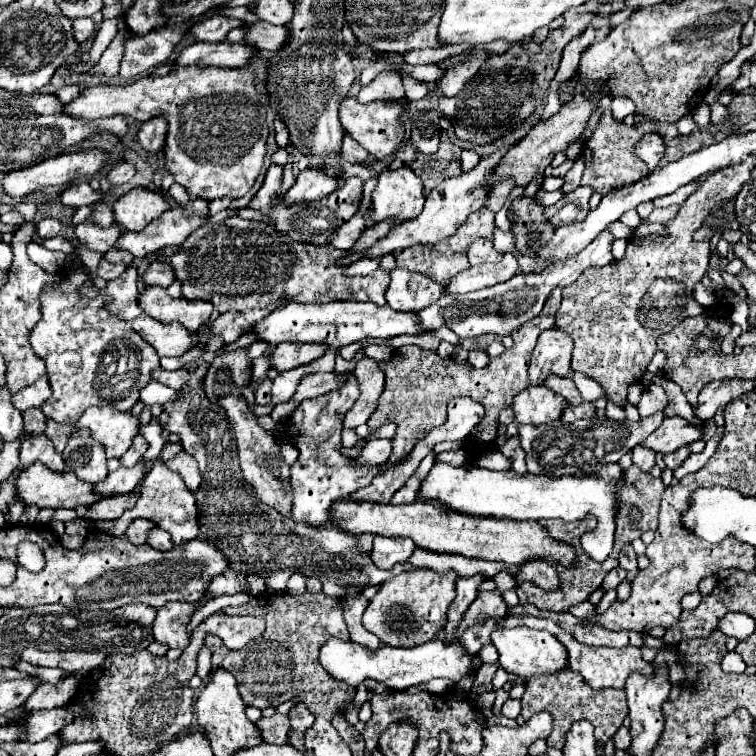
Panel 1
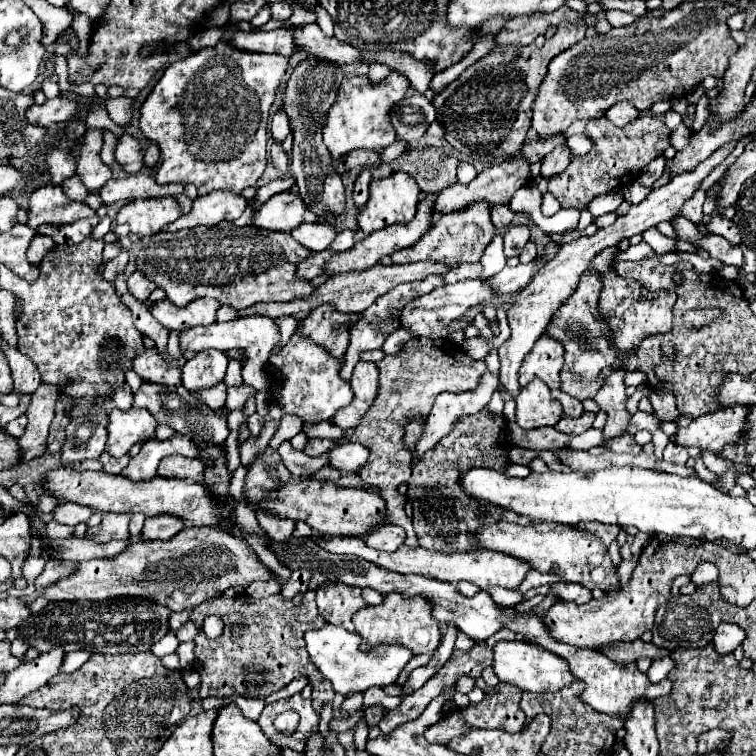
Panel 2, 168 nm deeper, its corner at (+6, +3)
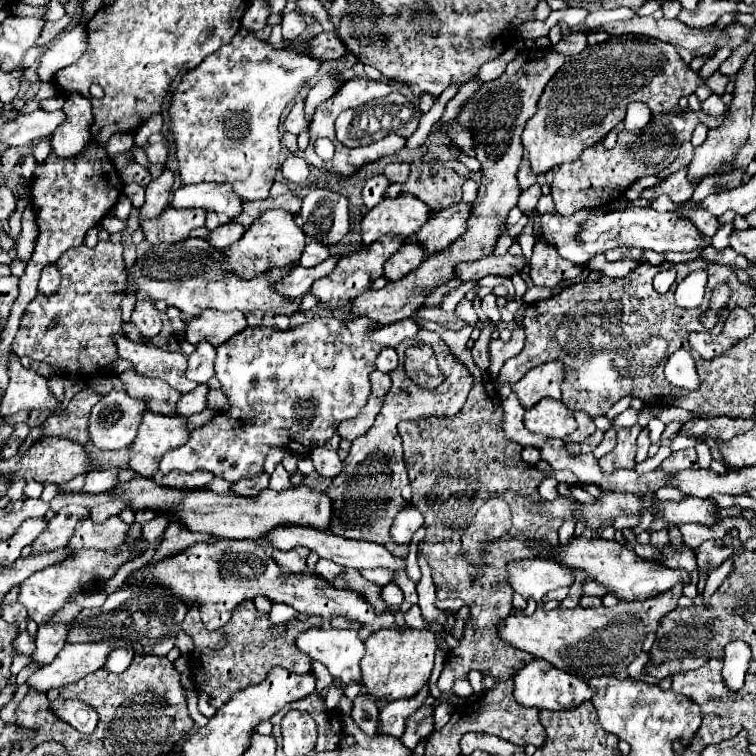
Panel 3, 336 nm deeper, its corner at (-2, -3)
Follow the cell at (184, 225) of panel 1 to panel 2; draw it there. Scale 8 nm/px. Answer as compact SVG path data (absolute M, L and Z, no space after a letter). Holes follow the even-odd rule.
M212 191L204 197L198 197L194 201L192 213L182 215L178 221L174 221L168 231L180 231L180 229L194 229L198 225L216 225L220 221L236 221L248 207L256 205L256 199L244 199L242 195L230 193L230 191Z

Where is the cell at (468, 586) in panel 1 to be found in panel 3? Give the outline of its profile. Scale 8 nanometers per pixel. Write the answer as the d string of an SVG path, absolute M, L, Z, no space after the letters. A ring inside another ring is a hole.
M424 685L414 697L410 699L396 699L392 703L388 703L382 711L380 711L380 725L378 725L378 733L380 735L394 735L394 737L400 737L404 727L406 727L406 721L410 715L414 715L426 701L426 697L430 695L430 687Z

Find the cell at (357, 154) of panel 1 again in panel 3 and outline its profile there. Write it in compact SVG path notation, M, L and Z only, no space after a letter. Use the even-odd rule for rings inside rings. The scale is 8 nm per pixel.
M400 161L400 163L388 163L384 167L384 175L388 177L390 183L404 183L408 173L410 173L410 165L404 163L404 161Z

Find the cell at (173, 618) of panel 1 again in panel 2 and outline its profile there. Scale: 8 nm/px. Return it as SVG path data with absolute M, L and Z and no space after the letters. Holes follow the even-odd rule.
M194 642L180 643L176 650L182 669L190 668L194 663Z

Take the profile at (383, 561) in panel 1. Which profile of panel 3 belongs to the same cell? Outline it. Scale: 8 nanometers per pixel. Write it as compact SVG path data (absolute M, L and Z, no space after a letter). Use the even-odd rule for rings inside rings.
M410 507L404 509L402 513L398 513L398 517L394 519L392 527L390 527L390 537L394 543L400 545L408 545L412 541L412 535L418 531L418 527L422 525L422 515L418 509Z

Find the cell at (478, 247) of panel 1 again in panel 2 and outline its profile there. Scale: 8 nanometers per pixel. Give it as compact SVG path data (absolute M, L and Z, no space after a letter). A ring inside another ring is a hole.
M462 263L456 265L454 269L450 269L444 275L444 283L456 283L456 281L464 281L464 279L478 279L482 275L482 265L480 263Z

